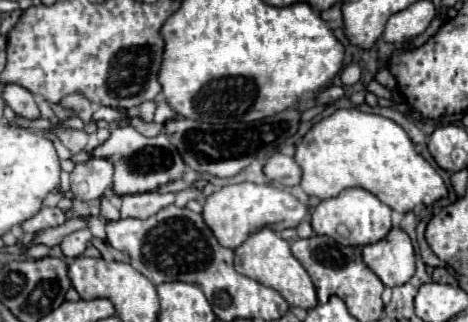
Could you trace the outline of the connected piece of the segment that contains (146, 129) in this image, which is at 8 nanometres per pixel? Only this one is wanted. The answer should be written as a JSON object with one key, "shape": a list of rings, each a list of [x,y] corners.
{"shape":[[[130,115],[128,117],[130,119],[130,125],[138,131],[138,133],[142,133],[142,135],[146,135],[146,137],[154,137],[154,135],[158,135],[160,131],[162,131],[162,125],[158,125],[158,123],[144,123],[140,117],[136,117],[136,115]]]}

